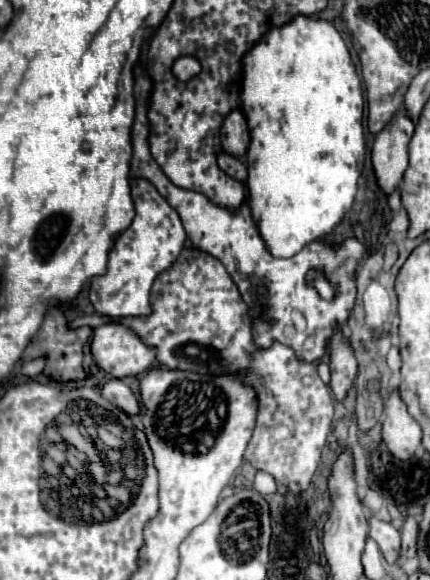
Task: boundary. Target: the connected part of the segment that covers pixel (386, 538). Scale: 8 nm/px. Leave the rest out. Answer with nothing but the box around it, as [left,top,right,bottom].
[370,517,400,563]

